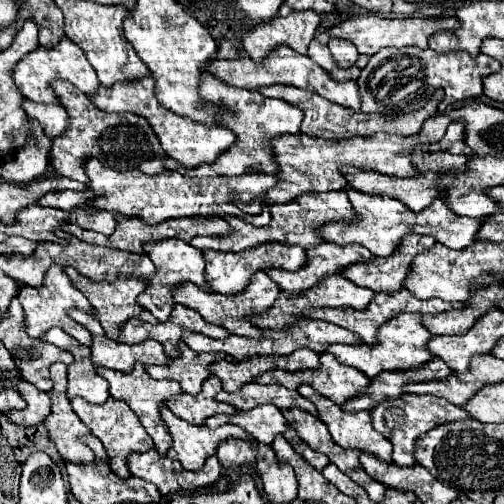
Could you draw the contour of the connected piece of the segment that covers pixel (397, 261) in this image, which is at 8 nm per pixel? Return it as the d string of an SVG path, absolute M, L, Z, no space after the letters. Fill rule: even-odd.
M406 235L402 247L398 247L398 251L394 251L390 259L374 257L370 261L354 263L352 267L346 267L346 273L342 273L342 277L350 279L354 285L368 287L372 291L384 291L384 293L400 291L402 281L410 269L412 257L430 249L434 243L436 243L434 237Z

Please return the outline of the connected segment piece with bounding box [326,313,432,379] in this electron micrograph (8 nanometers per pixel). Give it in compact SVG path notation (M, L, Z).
M396 315L390 319L390 323L384 323L378 329L378 339L372 345L330 345L326 351L332 353L340 363L346 363L348 367L360 369L364 375L370 379L376 377L380 371L394 371L394 369L408 369L408 367L418 367L426 361L432 359L430 351L426 349L426 341L432 335L428 329L422 325L420 315Z

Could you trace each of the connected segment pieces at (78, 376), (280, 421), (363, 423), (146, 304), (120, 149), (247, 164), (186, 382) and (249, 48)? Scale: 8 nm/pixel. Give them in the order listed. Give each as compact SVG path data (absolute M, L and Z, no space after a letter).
M58 327L46 331L42 339L74 355L74 363L68 365L68 389L66 389L68 399L84 397L88 403L98 403L98 405L106 403L106 399L110 397L106 389L106 379L102 379L96 373L96 367L90 361L90 349L76 343L76 339L70 339L70 335L66 335Z
M262 405L254 407L250 411L236 411L234 415L222 415L222 423L234 423L242 427L246 433L250 433L258 443L272 445L276 435L284 435L286 441L302 455L306 463L310 463L314 469L322 471L328 465L328 457L322 453L312 451L300 437L298 433L286 423L282 411L274 405Z
M302 383L302 387L298 387L298 391L314 403L318 417L328 427L334 443L338 443L344 449L368 451L372 455L378 455L382 461L390 463L392 443L382 433L374 431L368 411L358 411L358 413L342 411L342 407L338 407L336 403L332 403L330 399L322 397L322 395L318 395L306 383Z
M166 239L166 241L158 241L158 243L146 243L144 255L148 255L152 259L152 263L156 265L156 275L152 275L150 279L144 279L146 291L142 291L142 295L138 297L138 303L142 303L142 307L148 309L158 321L168 321L170 319L170 311L174 307L172 291L174 291L176 285L180 285L184 281L190 281L190 283L202 287L204 291L210 291L210 285L204 279L202 251L194 249L186 241L182 241L182 239Z
M56 79L52 83L52 89L70 119L66 131L52 139L50 163L54 171L58 171L58 175L86 183L88 177L82 165L90 157L96 157L104 167L112 167L116 171L140 169L148 175L164 171L162 159L166 157L166 153L162 151L160 141L156 139L154 131L150 129L144 117L134 113L104 113L80 89L76 89L72 83L66 83L62 79Z
M206 75L206 81L200 87L200 95L202 95L202 103L214 103L214 107L222 107L224 113L230 113L230 115L222 115L222 119L218 119L216 125L230 127L230 131L238 135L238 143L234 143L234 147L230 147L230 151L222 155L222 159L210 163L210 167L194 167L194 171L190 171L188 167L182 167L182 163L168 157L164 159L166 169L190 177L216 177L216 175L236 177L244 173L274 173L276 167L274 167L274 157L270 153L270 141L274 135L300 133L302 111L290 103L284 103L282 99L270 99L260 93L236 89L236 87L230 87L230 97L222 97L222 81L218 81L212 75Z
M178 343L180 357L170 359L168 365L148 365L146 371L150 377L156 379L172 379L178 381L182 391L188 395L196 395L202 383L210 377L208 365L218 357L213 353L196 353L186 343Z
M292 11L288 17L274 17L244 33L242 43L246 53L260 63L276 45L286 43L298 53L308 51L308 43L320 25L320 17L314 11Z

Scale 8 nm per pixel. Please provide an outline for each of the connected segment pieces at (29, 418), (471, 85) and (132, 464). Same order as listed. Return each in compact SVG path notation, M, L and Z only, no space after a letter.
M28 381L20 383L18 385L18 391L26 399L28 407L22 409L22 411L16 411L16 409L14 411L8 411L10 421L14 421L16 425L38 425L38 423L42 423L50 415L50 409L52 409L50 395L38 391Z
M388 47L380 49L370 57L370 63L362 69L358 79L358 93L362 95L364 113L408 113L420 109L436 89L444 89L450 103L478 97L483 92L486 75L500 70L500 63L483 53L476 59L466 55L466 51L436 53L432 49L418 47Z
M150 449L146 453L132 453L128 459L128 469L134 477L140 477L144 481L150 481L158 487L158 491L162 495L170 495L180 491L180 483L178 483L178 463L174 463L168 457L158 455L156 449Z

